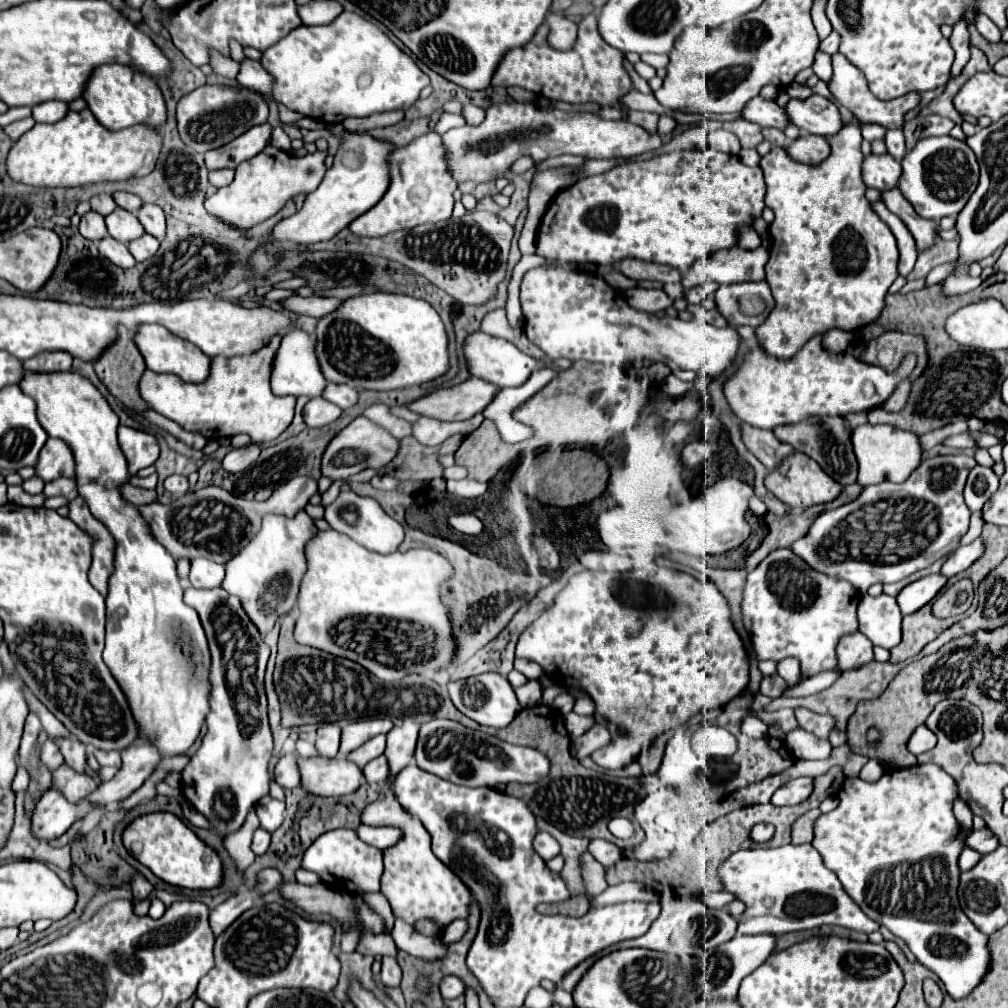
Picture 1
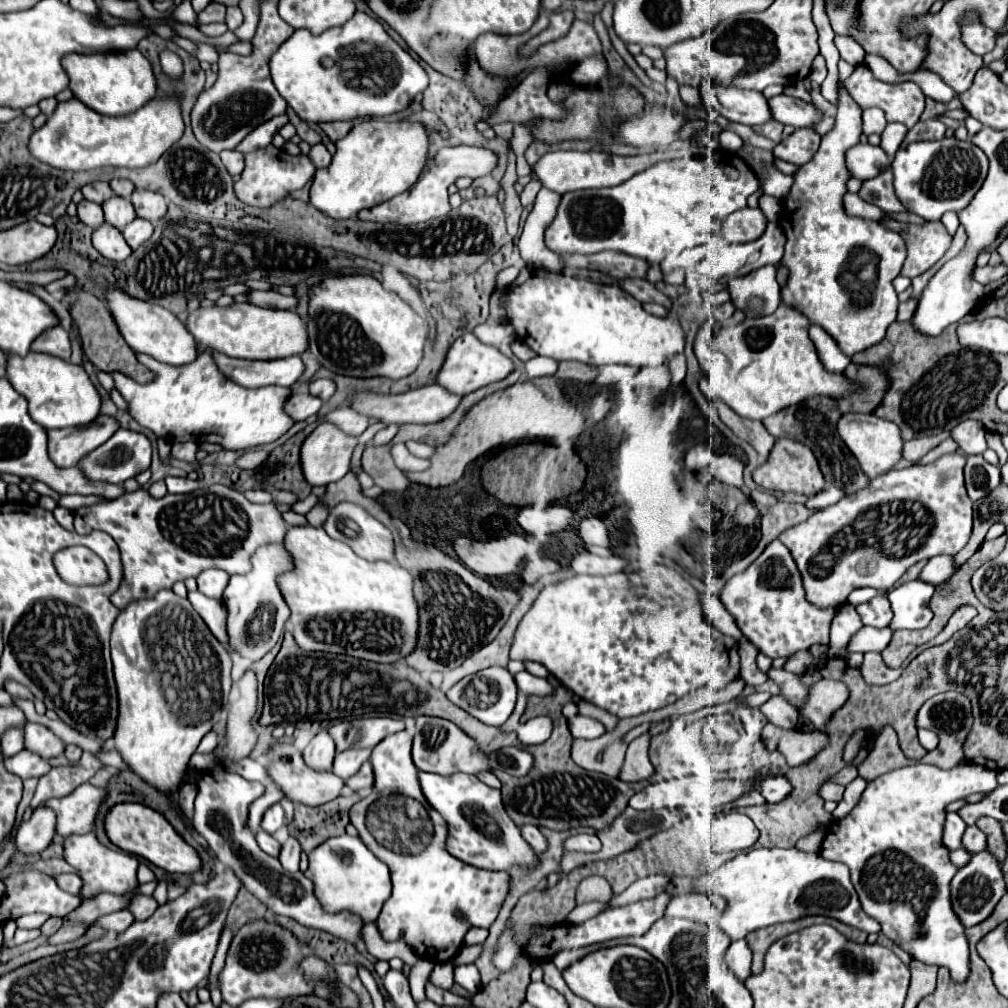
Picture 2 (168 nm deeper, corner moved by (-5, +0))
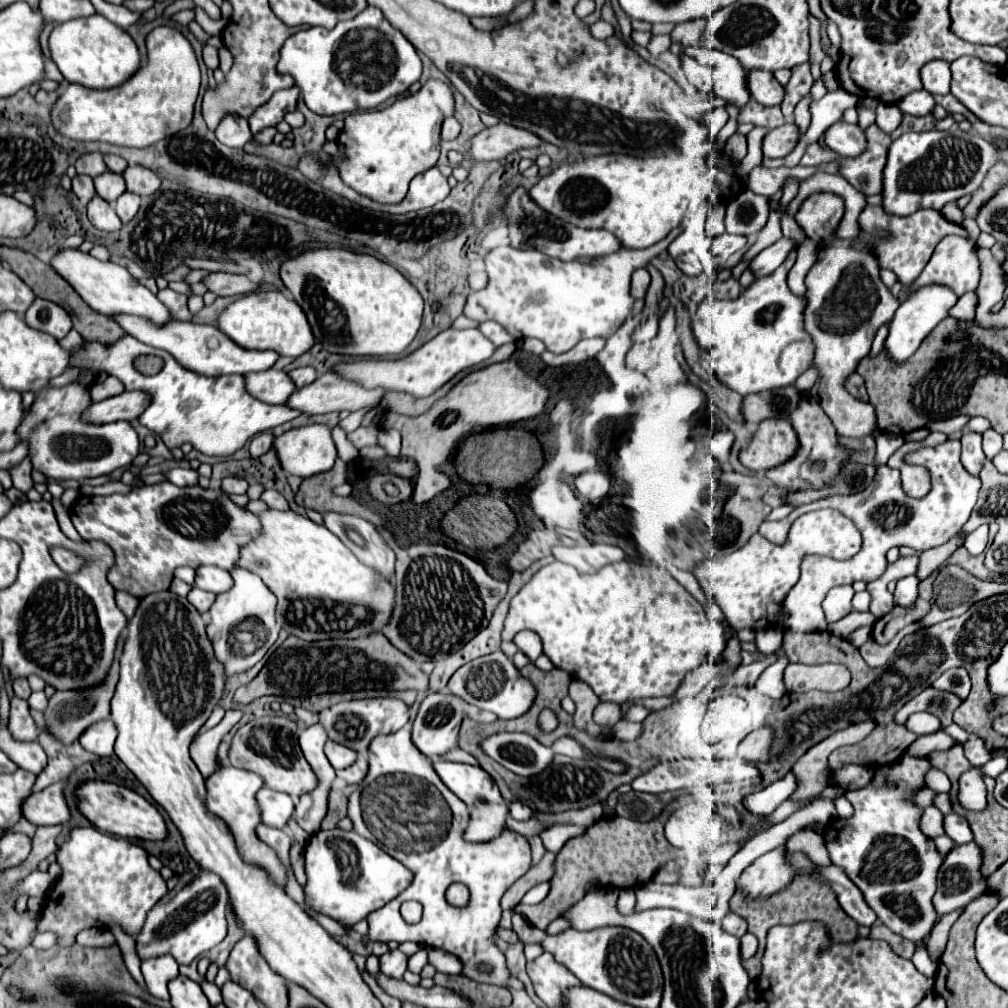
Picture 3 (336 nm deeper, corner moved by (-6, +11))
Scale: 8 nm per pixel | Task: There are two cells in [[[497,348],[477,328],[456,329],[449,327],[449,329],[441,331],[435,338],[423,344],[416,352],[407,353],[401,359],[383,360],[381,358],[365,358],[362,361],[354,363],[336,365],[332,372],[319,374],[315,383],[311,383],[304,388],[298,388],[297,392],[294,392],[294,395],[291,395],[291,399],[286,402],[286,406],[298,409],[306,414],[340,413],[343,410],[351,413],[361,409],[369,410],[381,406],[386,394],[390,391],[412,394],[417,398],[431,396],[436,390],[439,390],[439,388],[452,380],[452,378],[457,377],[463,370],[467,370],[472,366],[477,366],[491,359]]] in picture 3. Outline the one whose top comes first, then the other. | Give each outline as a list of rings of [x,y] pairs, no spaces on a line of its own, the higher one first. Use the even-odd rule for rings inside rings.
[[[449,327],[435,338],[427,341],[416,352],[407,353],[397,360],[365,358],[354,363],[336,365],[334,372],[348,380],[356,380],[368,388],[382,387],[386,390],[412,394],[417,398],[431,396],[460,372],[491,359],[497,346],[477,328],[456,329]]]
[[[332,371],[327,374],[319,374],[315,383],[311,383],[304,388],[298,388],[297,392],[291,395],[291,399],[286,402],[286,406],[298,409],[306,414],[340,413],[343,410],[351,413],[361,409],[369,410],[381,406],[388,392],[390,390],[382,387],[368,388],[362,386],[359,381],[348,380],[346,377],[339,375],[339,373]]]

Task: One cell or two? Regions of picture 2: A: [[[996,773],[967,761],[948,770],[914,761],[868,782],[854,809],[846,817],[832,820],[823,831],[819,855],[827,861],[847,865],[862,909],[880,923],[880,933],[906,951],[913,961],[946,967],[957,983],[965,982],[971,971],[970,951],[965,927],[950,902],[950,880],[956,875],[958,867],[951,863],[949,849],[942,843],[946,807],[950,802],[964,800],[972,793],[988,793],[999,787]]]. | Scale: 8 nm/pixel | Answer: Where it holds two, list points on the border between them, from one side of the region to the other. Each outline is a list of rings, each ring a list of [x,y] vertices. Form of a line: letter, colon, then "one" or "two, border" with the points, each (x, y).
A: one

